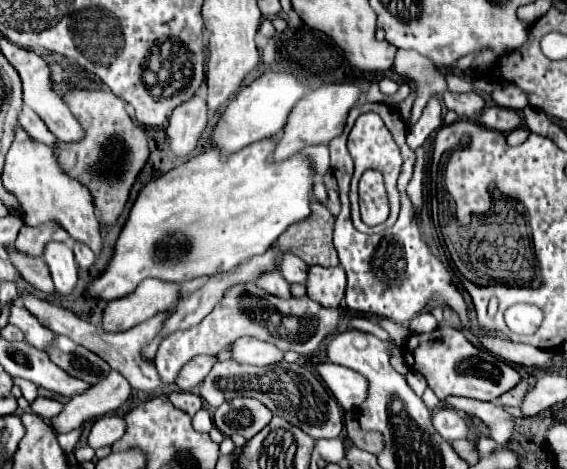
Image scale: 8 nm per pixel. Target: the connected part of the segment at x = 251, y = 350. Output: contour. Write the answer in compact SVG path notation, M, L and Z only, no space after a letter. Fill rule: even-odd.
M239 338L231 346L231 358L241 364L269 366L283 360L283 350L279 350L275 344L261 342L257 338Z

